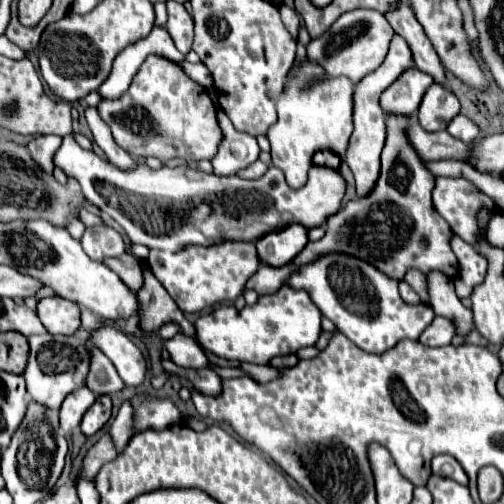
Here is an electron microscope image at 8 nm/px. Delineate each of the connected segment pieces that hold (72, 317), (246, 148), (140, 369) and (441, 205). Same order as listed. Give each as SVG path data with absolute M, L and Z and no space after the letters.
M61 296L41 298L37 302L37 316L41 318L41 324L45 326L45 330L49 334L71 336L81 326L79 306L75 302L61 298Z
M219 112L219 126L223 130L223 140L219 144L217 156L211 160L217 176L231 176L237 170L249 166L259 156L257 140L245 132L237 132L225 112Z
M105 326L91 332L93 344L113 362L125 386L141 386L147 374L147 360L141 350L117 328Z
M435 178L433 206L441 214L441 218L445 218L445 222L451 226L451 230L457 236L461 236L467 244L477 248L477 238L481 238L481 234L485 230L479 224L479 212L487 210L489 214L493 214L493 206L497 206L497 204L467 178Z

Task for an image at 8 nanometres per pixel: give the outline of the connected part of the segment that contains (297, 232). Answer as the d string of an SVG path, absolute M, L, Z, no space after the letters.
M287 226L285 230L267 234L257 242L257 256L261 262L277 268L291 262L307 244L307 230L303 226Z

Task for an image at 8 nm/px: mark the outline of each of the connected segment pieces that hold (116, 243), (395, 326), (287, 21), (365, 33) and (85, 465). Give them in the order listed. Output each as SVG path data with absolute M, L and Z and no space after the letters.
M93 226L87 228L83 238L81 238L83 250L93 258L93 260L105 260L105 258L115 258L125 252L125 242L123 236L109 228L109 226Z
M329 254L303 266L289 278L287 284L291 288L307 290L321 314L365 352L381 354L403 338L417 340L435 318L431 306L427 304L405 304L397 292L397 280L387 278L383 272L363 260L343 254Z
M281 6L281 18L283 18L283 24L285 24L285 28L289 30L289 34L291 34L293 38L297 38L297 34L299 34L299 26L301 26L301 18L299 18L299 14L297 14L293 8Z
M359 8L341 14L323 36L307 44L309 60L325 70L323 78L313 78L309 84L321 82L325 78L339 78L339 76L347 76L353 84L357 84L365 74L373 72L383 62L391 38L393 38L393 28L389 26L387 18L377 10Z
M105 434L105 436L87 452L87 456L85 456L85 460L83 460L75 484L78 482L79 478L82 477L91 478L91 480L93 480L93 478L97 476L99 468L101 468L105 462L113 460L115 456L117 456L117 452L113 450L113 442L111 442L109 434Z

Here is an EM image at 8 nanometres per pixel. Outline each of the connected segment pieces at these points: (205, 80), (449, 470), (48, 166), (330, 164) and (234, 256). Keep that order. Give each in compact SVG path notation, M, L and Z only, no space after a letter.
M183 60L179 66L181 66L183 72L185 72L191 80L195 80L197 84L201 84L201 86L205 86L205 88L211 88L211 86L213 86L213 78L211 78L209 70L207 70L203 64L191 64L191 62Z
M435 456L431 466L433 466L433 474L443 476L443 478L451 478L463 486L467 484L467 474L463 472L461 464L453 456Z
M37 136L27 144L31 156L47 172L53 170L53 154L57 152L57 146L61 146L61 136Z
M325 150L325 152L317 152L313 156L313 164L315 166L325 166L325 168L331 168L331 170L337 170L339 164L341 164L341 158L337 154Z
M221 242L211 248L185 246L185 250L177 252L151 250L147 262L155 278L183 312L201 312L219 302L233 302L245 290L245 282L259 268L255 244L251 242Z

